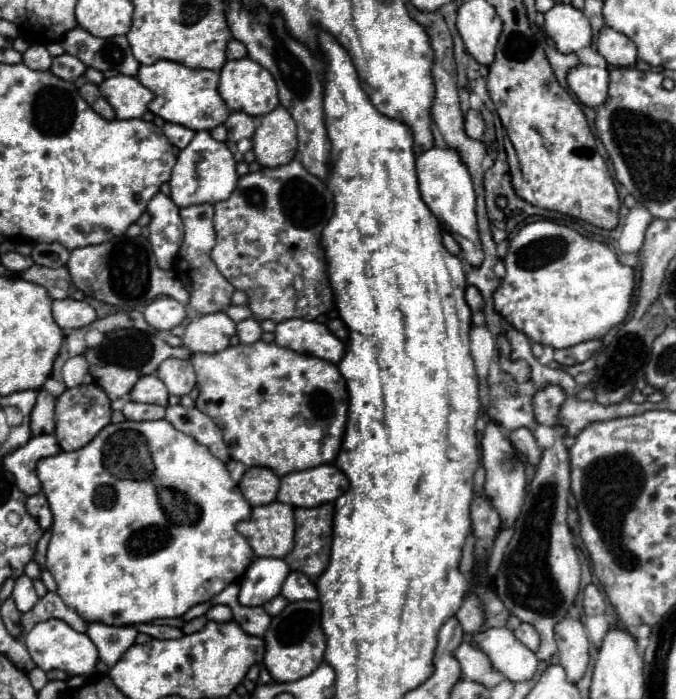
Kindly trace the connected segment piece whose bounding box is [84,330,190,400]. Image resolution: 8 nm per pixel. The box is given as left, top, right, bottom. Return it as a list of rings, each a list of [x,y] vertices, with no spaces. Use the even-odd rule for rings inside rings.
[[[114,330],[106,336],[106,342],[98,354],[96,348],[90,348],[84,352],[84,358],[90,366],[90,374],[94,376],[96,384],[104,388],[110,400],[124,398],[130,394],[134,384],[140,380],[140,376],[154,374],[156,368],[166,360],[166,358],[190,358],[190,352],[186,348],[172,348],[164,340],[156,338],[150,332],[140,332],[140,330]]]

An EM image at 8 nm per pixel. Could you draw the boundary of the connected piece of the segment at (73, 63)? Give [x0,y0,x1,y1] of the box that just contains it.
[50,54,86,80]

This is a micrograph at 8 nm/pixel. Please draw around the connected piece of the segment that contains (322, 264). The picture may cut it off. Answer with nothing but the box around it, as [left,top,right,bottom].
[212,160,334,324]

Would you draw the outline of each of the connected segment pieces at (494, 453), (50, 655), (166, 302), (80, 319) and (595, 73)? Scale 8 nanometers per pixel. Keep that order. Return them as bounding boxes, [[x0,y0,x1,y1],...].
[[482,422,526,530],[24,618,98,678],[144,296,186,330],[52,298,96,328],[568,66,608,108]]

